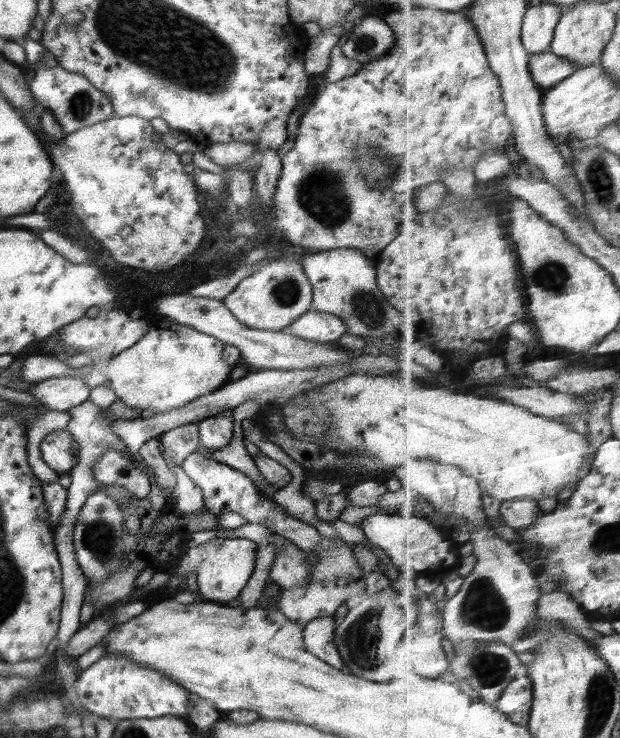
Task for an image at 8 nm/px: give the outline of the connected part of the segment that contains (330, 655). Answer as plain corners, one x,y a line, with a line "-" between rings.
329,616
308,621
303,626
302,642
307,653
312,653
335,669
346,670
335,645
334,629
336,626
334,618

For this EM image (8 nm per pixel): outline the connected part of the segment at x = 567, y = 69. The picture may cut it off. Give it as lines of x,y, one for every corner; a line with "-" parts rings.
550,50
531,55
530,70
536,84
547,91
570,78
578,70
578,63

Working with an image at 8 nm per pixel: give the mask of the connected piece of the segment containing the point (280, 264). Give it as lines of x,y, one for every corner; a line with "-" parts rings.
292,254
278,256
262,264
226,296
224,303
228,310
244,325
250,328
281,331
310,309
312,286
304,273
304,268

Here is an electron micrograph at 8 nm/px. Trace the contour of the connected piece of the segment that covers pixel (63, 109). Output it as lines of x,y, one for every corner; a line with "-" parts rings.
61,65
54,68
37,67
29,89
36,104
53,112
58,123
64,128
64,133
72,133
76,129
114,117
114,106
108,94
94,88
94,85
80,73
70,72

